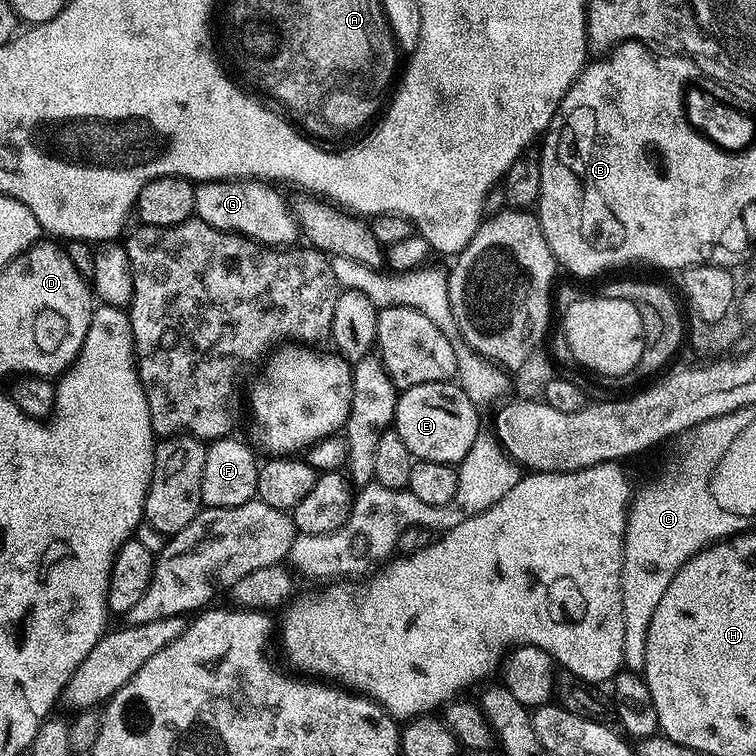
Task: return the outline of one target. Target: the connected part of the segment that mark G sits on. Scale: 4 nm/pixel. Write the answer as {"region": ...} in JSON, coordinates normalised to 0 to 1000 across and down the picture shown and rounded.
{"region":[[[271,238],[259,243],[257,257],[258,290],[272,294],[294,307],[307,307],[315,312],[323,312],[328,317],[336,317],[340,323],[348,323],[351,328],[376,331],[393,321],[392,311],[398,311],[399,303],[394,295],[390,279],[381,276],[381,270],[365,254],[366,250],[356,242],[339,238]]]}

